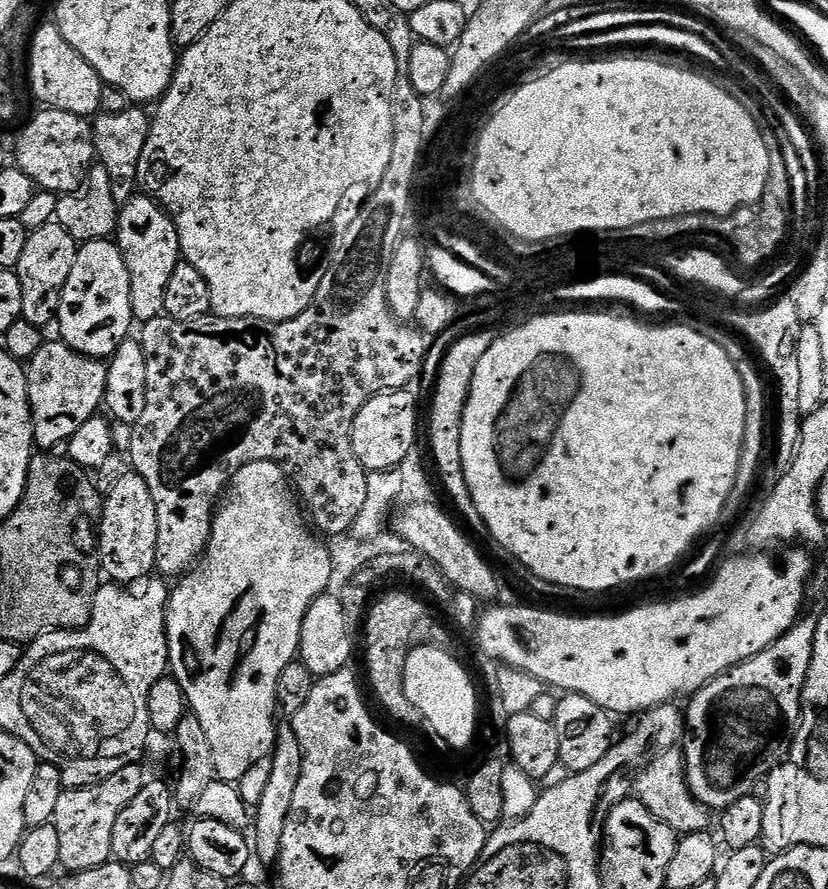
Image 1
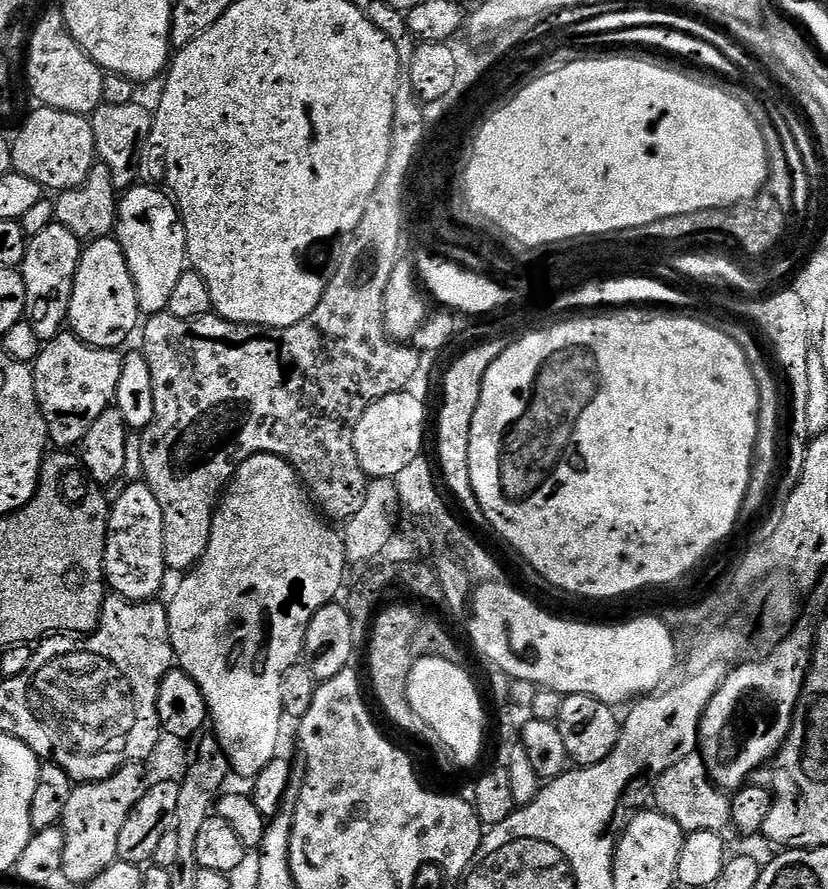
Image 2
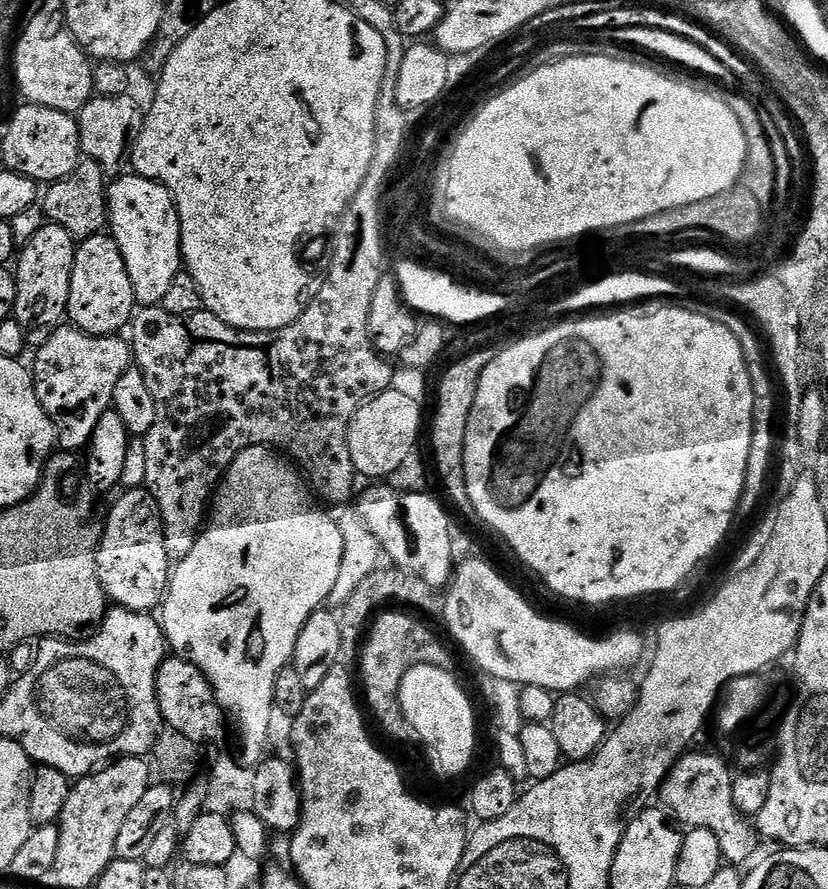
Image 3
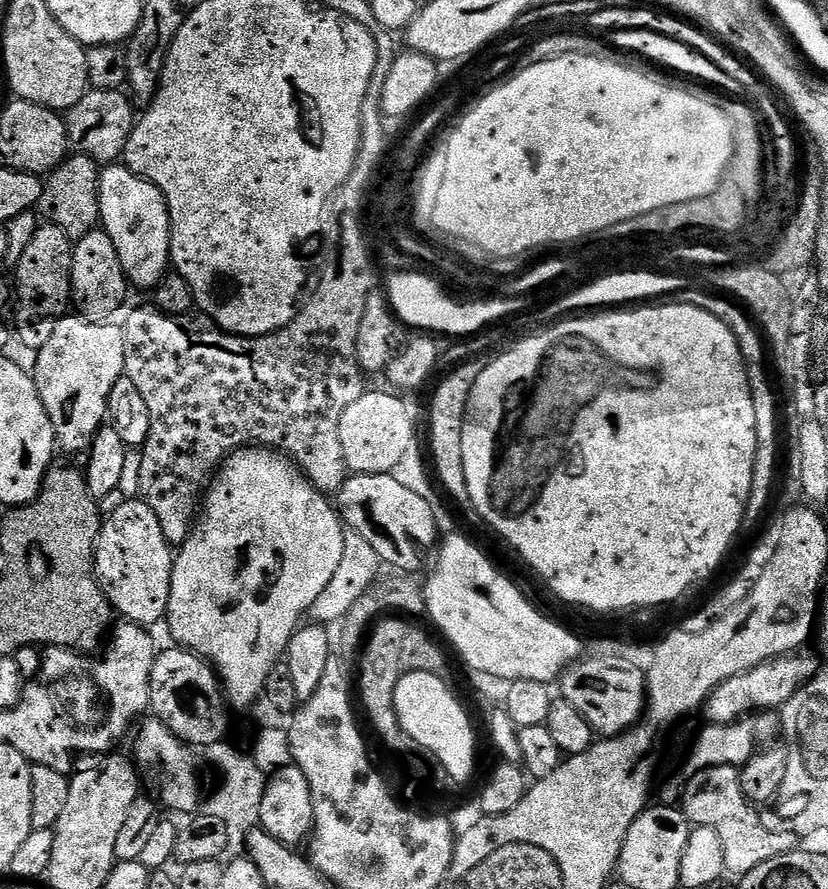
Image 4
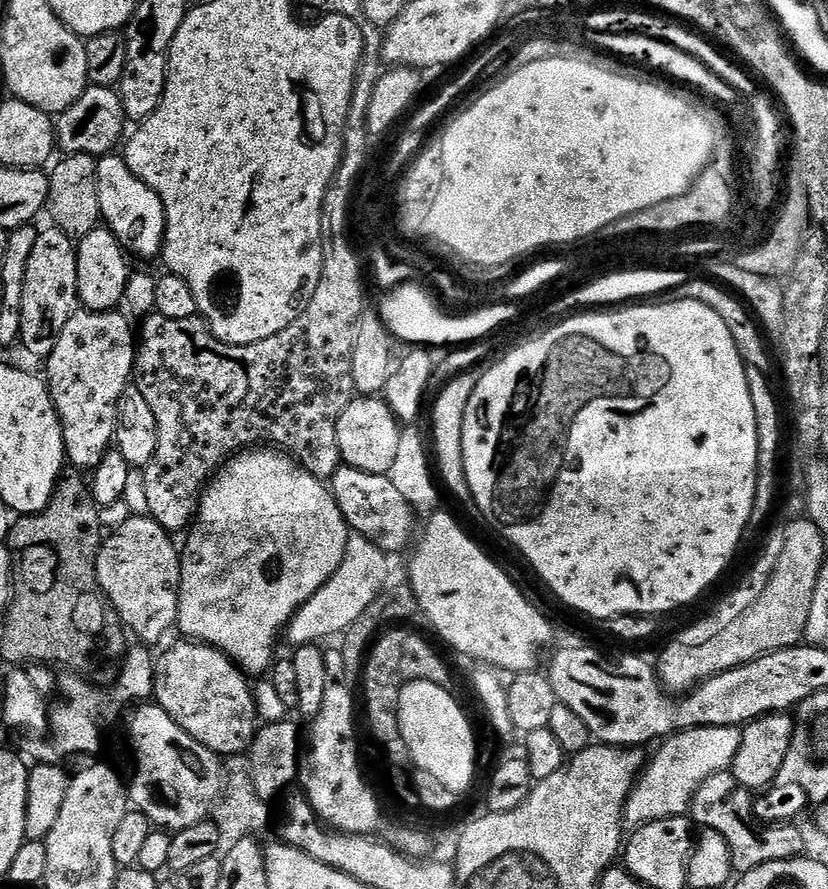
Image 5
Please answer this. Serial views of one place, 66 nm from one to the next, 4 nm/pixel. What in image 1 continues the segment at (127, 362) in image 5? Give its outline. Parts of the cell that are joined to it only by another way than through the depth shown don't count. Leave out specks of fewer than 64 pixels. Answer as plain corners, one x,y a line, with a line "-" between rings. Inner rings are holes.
44,342
38,352
26,364
26,371
28,373
28,401
30,402
30,410
32,411
32,438
35,447
40,450
56,450
59,449
56,447
60,443
63,445
65,442
68,442
83,423
101,411
102,405
104,404
104,394
107,390
108,364
103,359
94,356
83,356
75,352
69,344
63,342
55,343
50,344
50,342

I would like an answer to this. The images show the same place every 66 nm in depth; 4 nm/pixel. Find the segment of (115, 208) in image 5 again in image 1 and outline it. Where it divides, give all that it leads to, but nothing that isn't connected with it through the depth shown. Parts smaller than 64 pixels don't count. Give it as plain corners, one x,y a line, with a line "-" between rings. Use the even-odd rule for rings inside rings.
136,194
119,209
114,243
126,262
126,270
130,270
130,306
133,317
143,322
164,315
170,274
174,274
174,266
182,263
178,230
171,216
151,196

